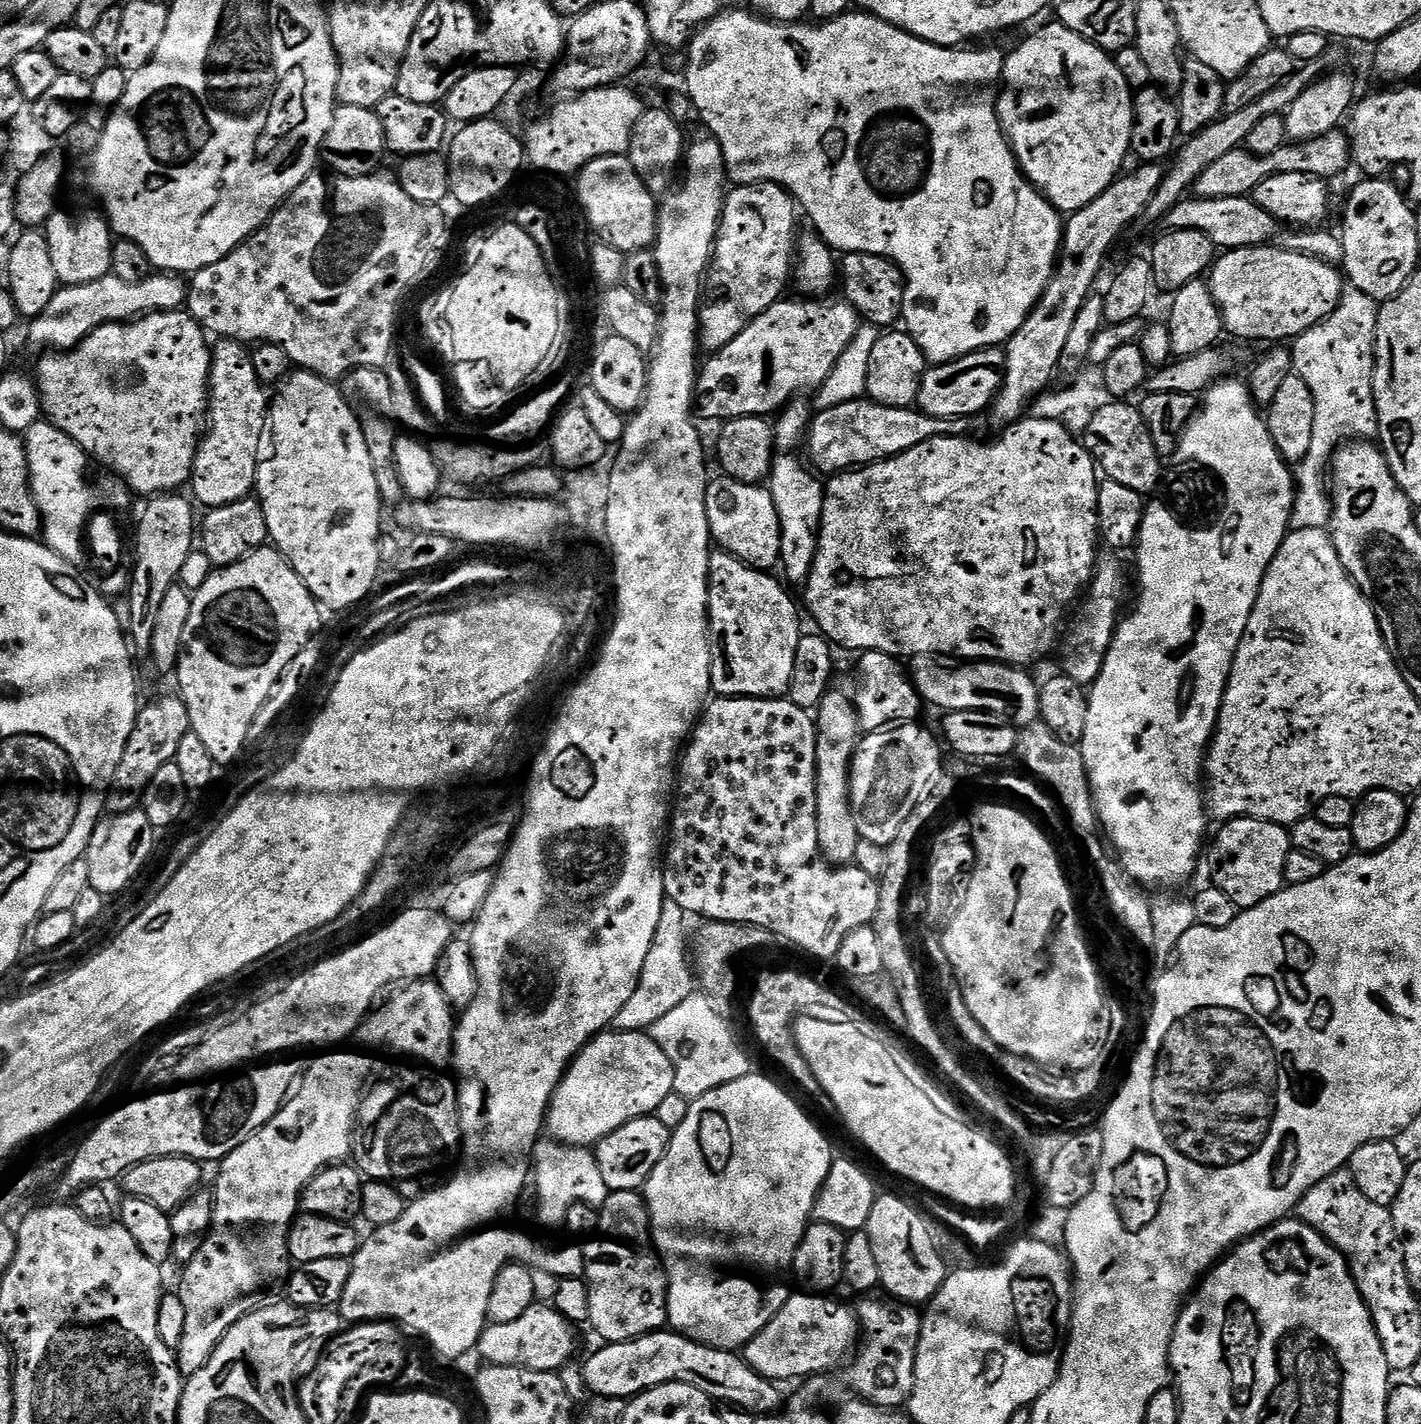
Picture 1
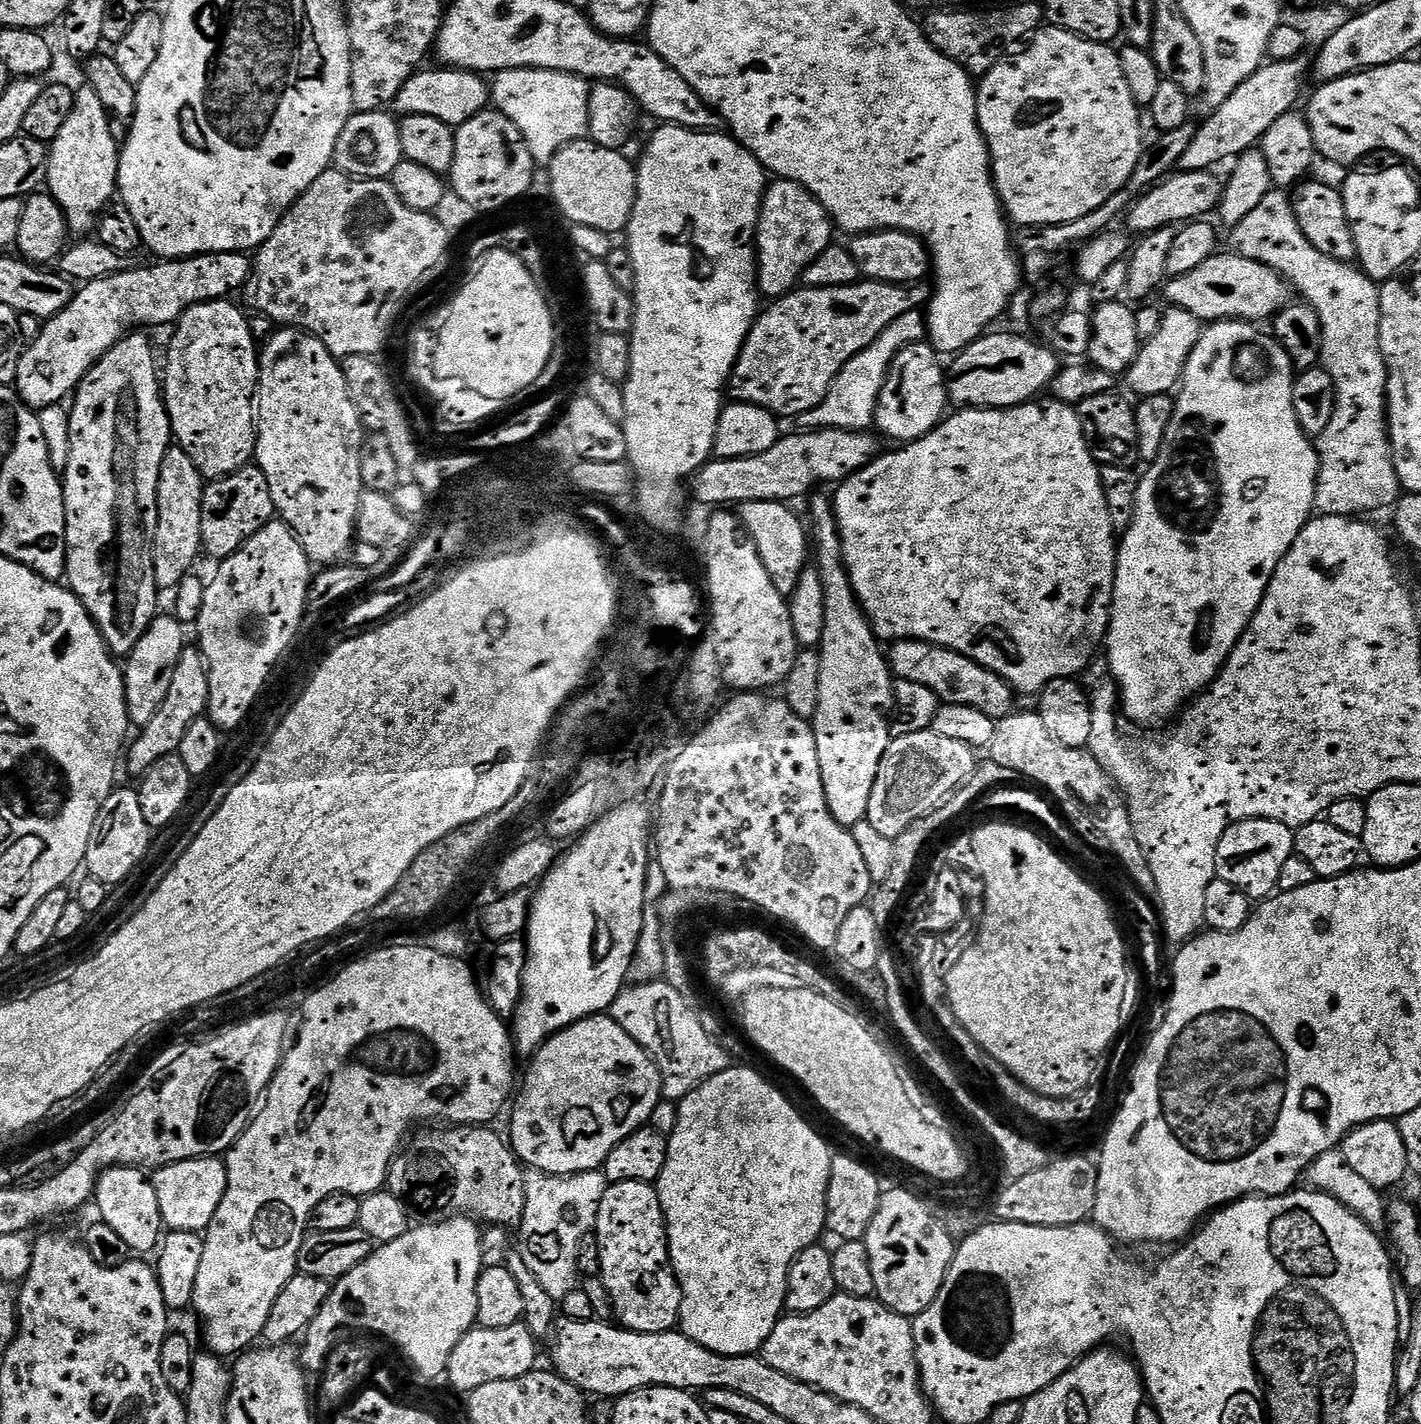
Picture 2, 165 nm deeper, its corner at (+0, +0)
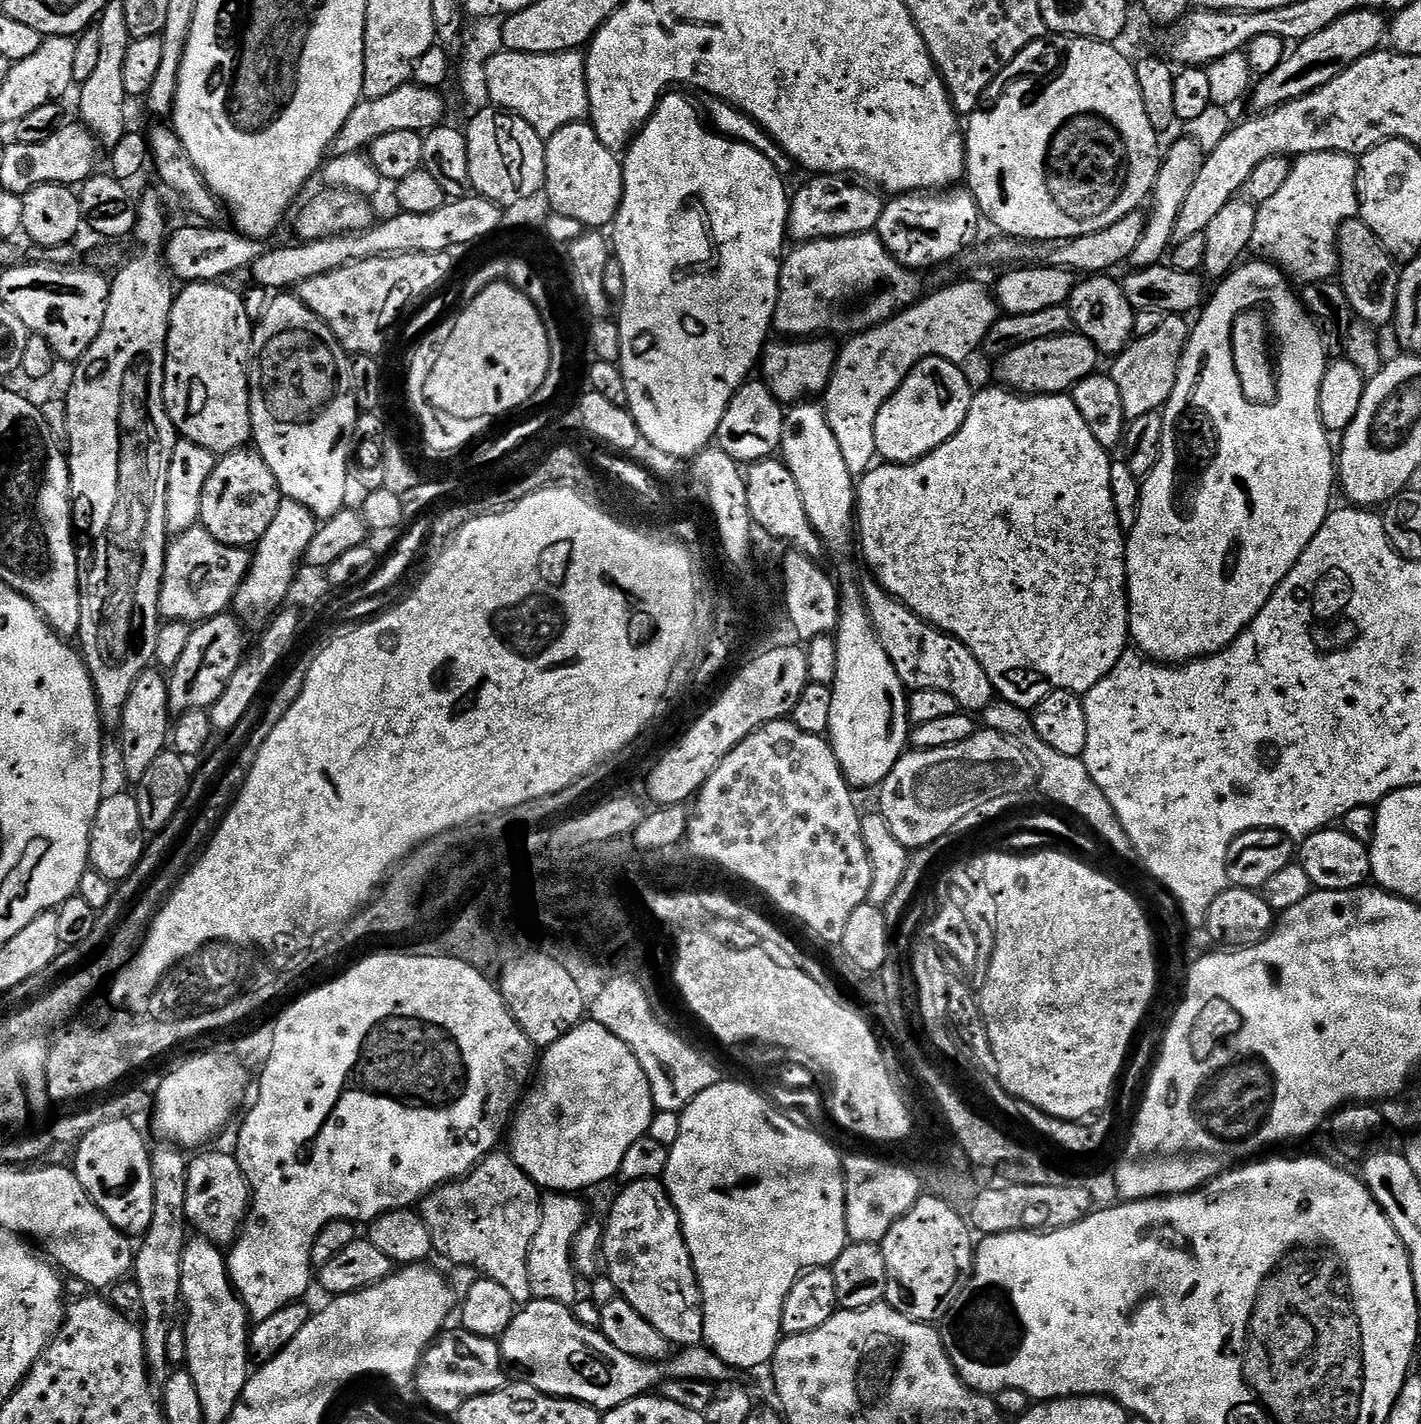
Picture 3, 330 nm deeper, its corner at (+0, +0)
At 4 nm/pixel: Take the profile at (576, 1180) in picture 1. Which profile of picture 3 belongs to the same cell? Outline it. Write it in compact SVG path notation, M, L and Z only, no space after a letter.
M548 1194L543 1197L540 1206L540 1225L538 1234L528 1255L528 1273L532 1295L538 1300L549 1300L559 1304L573 1305L578 1299L576 1280L578 1273L573 1263L573 1248L579 1232L584 1228L584 1204L576 1194Z

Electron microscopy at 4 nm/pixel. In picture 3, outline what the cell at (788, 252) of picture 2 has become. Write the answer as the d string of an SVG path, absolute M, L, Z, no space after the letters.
M816 174L809 184L793 191L788 205L788 236L796 242L857 236L875 229L886 200L875 187L859 188L848 178L836 174Z

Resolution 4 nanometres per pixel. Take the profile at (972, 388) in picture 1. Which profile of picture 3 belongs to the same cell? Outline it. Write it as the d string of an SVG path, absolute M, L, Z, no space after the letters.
M1079 334L1042 338L1038 342L1026 342L995 361L996 376L1003 387L1017 394L1033 396L1059 396L1067 393L1082 378L1097 371L1096 363L1102 360L1102 353L1096 349L1090 338Z

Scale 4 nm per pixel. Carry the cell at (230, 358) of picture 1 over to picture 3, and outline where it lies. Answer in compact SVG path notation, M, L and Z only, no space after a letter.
M224 282L185 283L180 288L182 289L181 292L179 289L175 293L170 310L170 322L168 323L168 349L164 359L164 408L168 411L170 422L183 439L194 442L198 446L217 454L239 452L247 445L244 443L249 443L252 440L252 411L250 410L252 390L248 387L248 374L252 359L254 320L243 306L241 293L237 290L235 292L232 288L227 288L226 284Z

